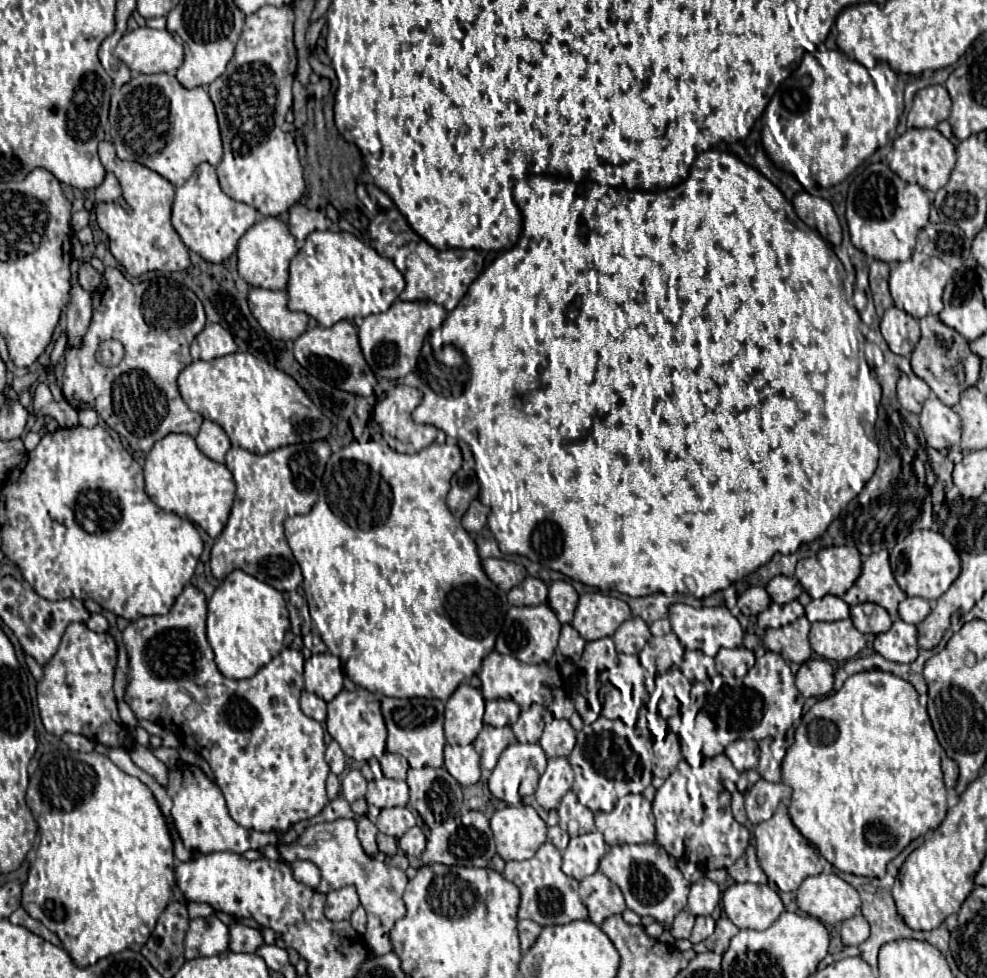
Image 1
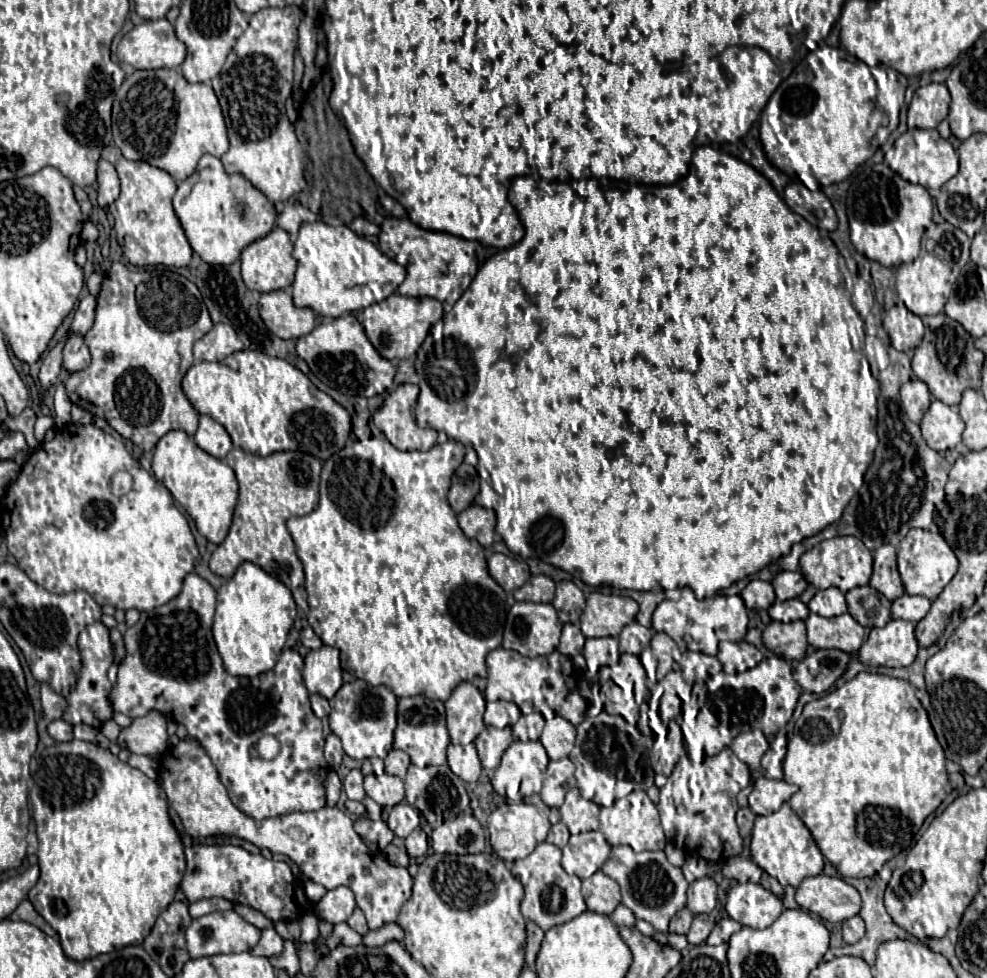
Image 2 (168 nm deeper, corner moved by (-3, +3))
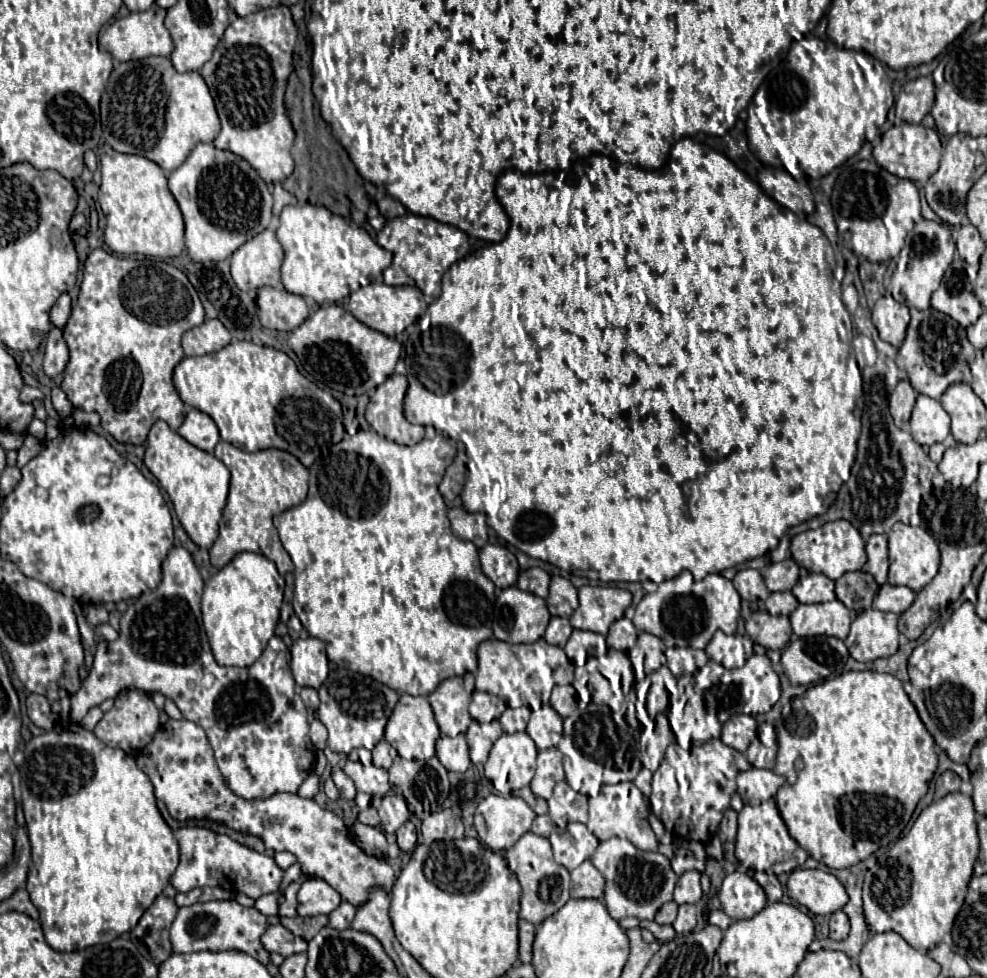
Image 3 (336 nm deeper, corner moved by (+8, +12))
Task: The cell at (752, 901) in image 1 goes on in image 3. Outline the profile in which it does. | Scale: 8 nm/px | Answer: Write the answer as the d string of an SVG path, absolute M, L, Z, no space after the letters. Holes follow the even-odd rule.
M728 873L718 891L722 911L732 919L750 919L766 907L764 889L746 873Z

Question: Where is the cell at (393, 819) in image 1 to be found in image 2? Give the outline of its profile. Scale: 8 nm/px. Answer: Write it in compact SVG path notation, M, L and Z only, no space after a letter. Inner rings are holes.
M401 802L401 804L397 804L397 806L389 812L387 824L389 824L389 828L395 832L395 836L407 838L420 824L419 810L413 808L413 806L407 804L407 802Z

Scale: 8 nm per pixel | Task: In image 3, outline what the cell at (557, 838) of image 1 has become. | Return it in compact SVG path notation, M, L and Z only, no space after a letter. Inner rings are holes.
M540 815L532 823L532 833L536 833L536 835L548 837L550 835L550 829L552 829L552 819L548 815Z

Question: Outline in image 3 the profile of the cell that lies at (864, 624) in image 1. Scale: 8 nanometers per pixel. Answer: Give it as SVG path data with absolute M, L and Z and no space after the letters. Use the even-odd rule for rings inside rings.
M852 571L844 573L836 579L836 597L850 609L850 611L864 611L872 607L872 599L878 591L878 583L870 573Z

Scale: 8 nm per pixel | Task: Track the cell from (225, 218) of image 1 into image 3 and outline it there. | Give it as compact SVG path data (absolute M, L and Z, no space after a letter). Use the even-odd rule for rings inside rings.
M198 143L188 159L168 175L168 187L176 197L186 221L186 249L194 261L224 261L248 239L272 225L272 195L264 179L248 161L232 151L216 149L212 143Z

